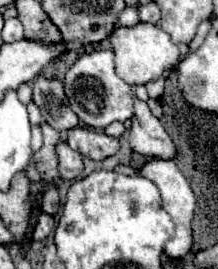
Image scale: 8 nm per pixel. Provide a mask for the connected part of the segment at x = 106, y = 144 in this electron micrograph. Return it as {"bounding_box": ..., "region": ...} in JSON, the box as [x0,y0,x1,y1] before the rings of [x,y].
{"bounding_box":[66,126,120,160],"region":[[[76,126],[68,132],[66,142],[70,148],[78,150],[82,156],[88,156],[92,160],[104,160],[108,156],[114,156],[120,150],[118,138],[112,138],[104,132],[98,132],[94,128],[82,128]]]}

